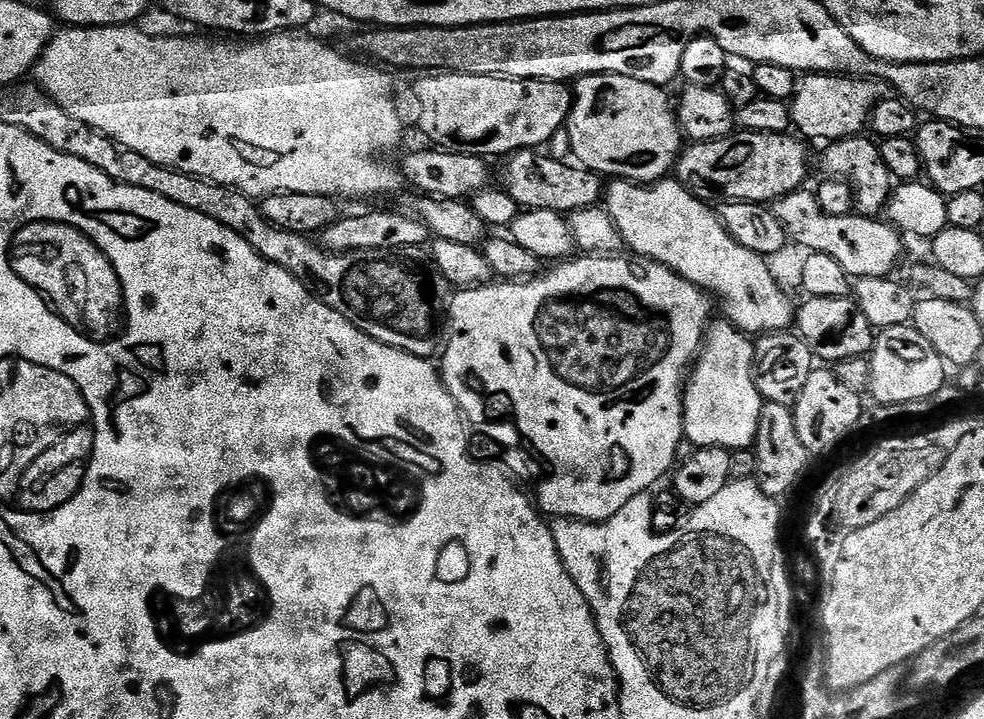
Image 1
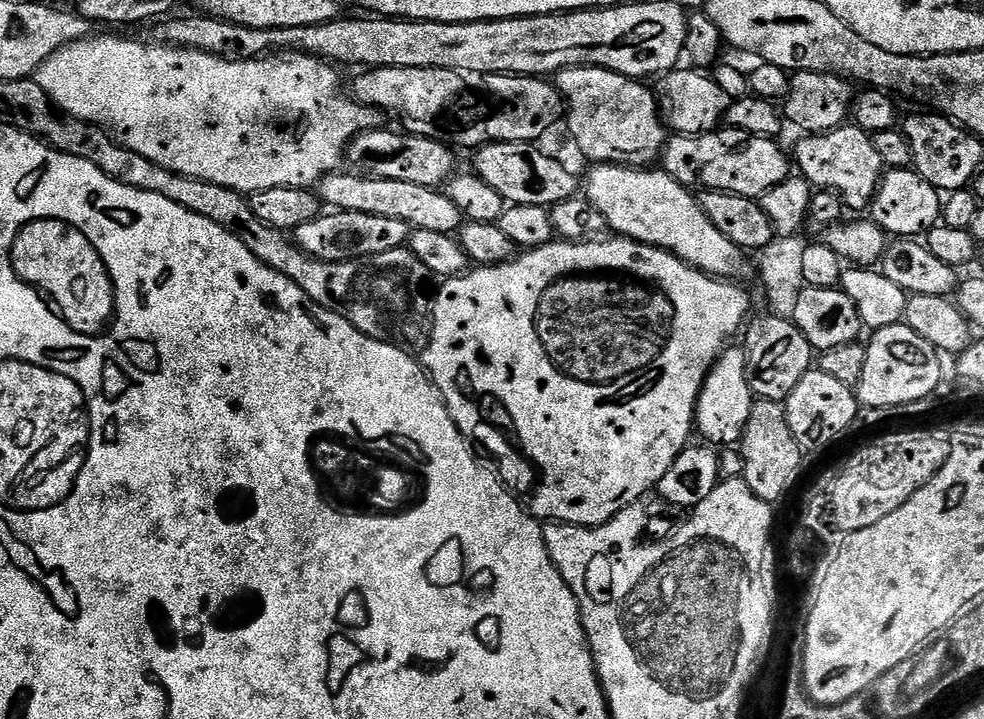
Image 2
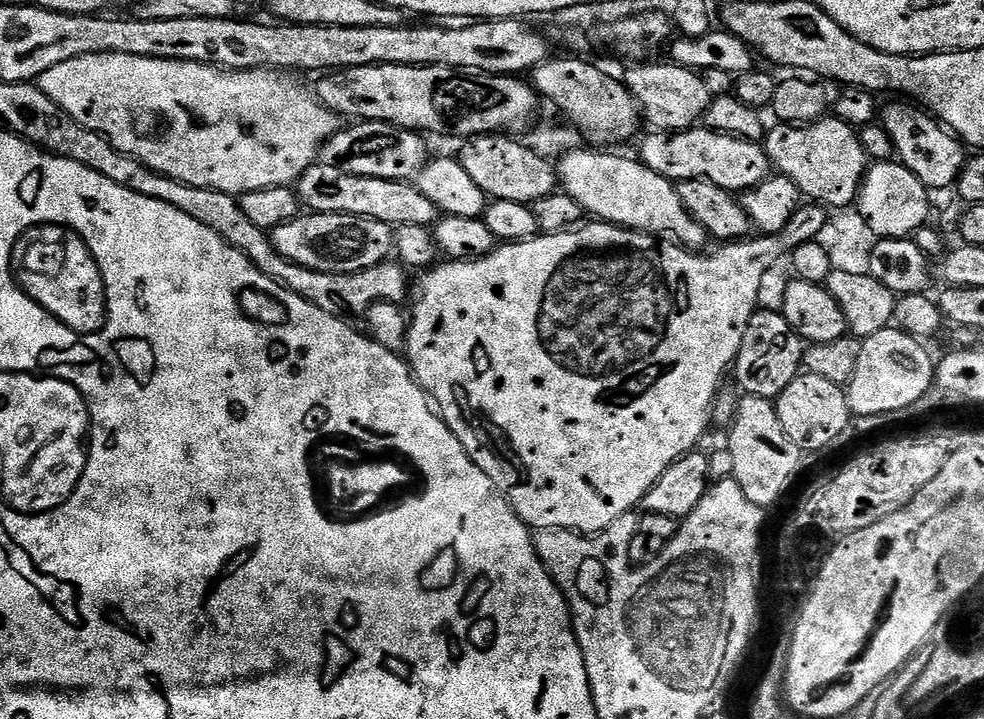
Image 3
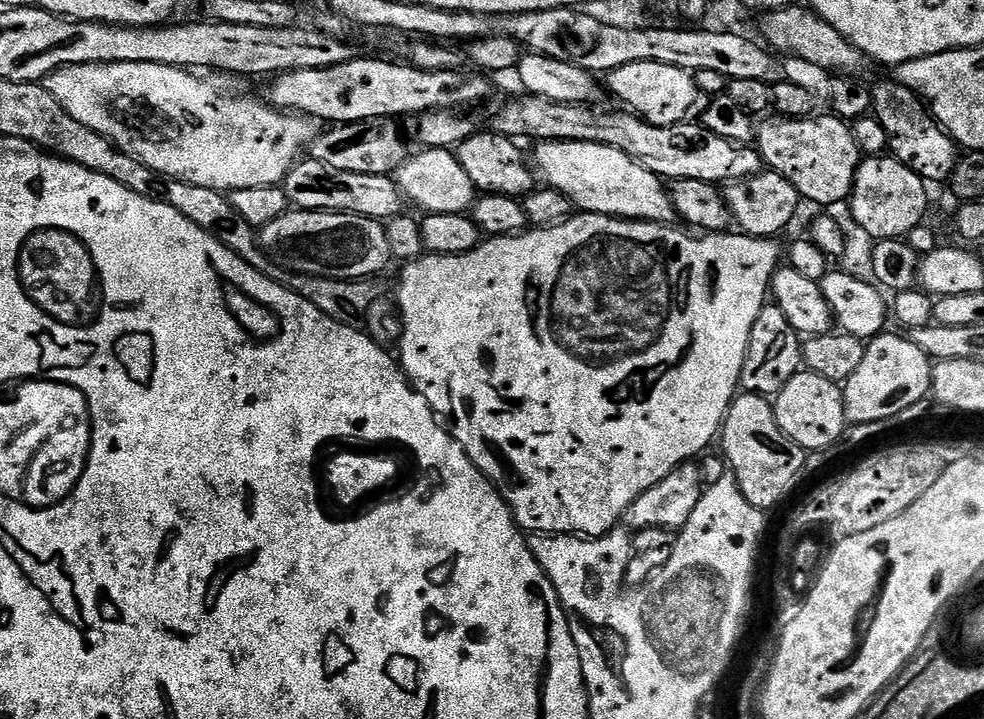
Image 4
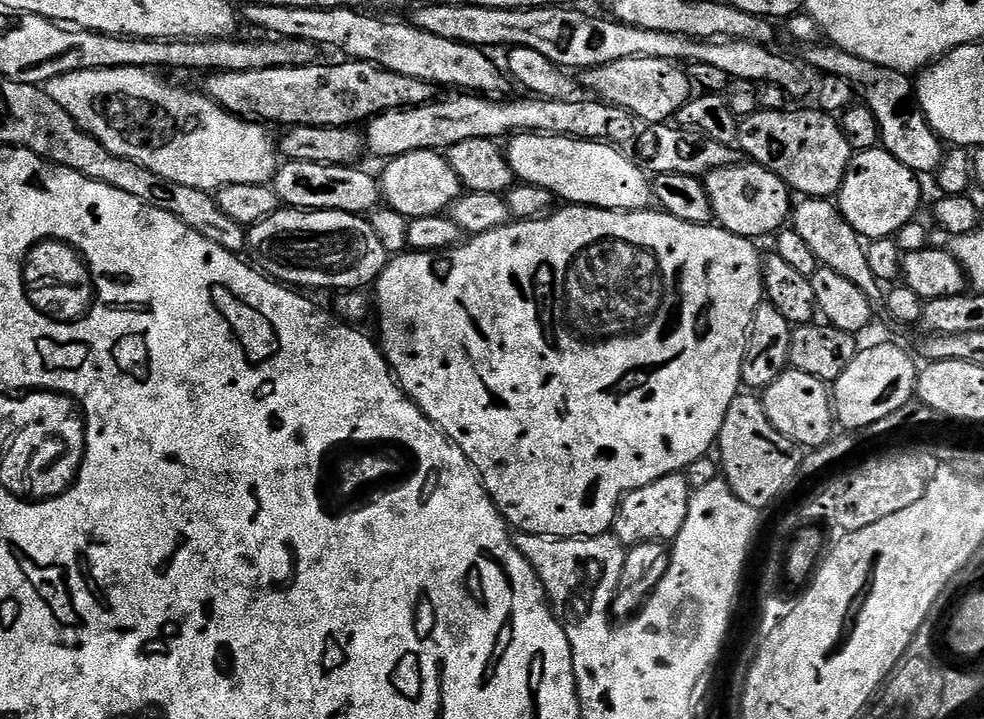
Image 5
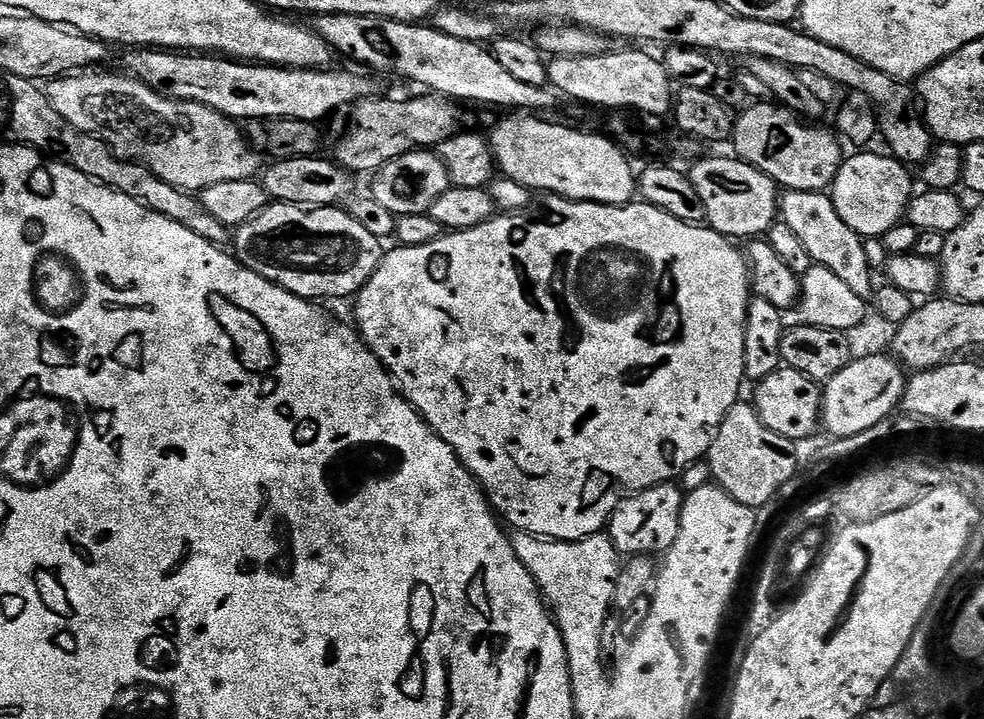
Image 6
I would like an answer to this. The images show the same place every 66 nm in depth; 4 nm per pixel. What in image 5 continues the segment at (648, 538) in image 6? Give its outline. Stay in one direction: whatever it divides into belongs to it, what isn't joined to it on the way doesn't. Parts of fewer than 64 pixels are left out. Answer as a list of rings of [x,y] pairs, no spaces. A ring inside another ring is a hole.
[[[679,472],[666,474],[666,478],[658,478],[658,482],[650,482],[650,486],[642,486],[624,496],[616,507],[616,520],[612,523],[611,531],[625,546],[675,541],[686,522],[693,491],[687,475]]]

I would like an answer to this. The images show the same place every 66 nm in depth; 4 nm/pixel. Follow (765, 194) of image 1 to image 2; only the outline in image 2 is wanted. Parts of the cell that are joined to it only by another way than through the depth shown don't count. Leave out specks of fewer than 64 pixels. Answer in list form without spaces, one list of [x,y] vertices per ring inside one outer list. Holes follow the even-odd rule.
[[[727,126],[706,132],[703,136],[672,134],[667,137],[664,146],[662,168],[670,174],[670,178],[689,190],[701,188],[709,192],[759,198],[790,175],[789,153],[787,156],[776,143],[775,139],[751,136],[748,132]]]

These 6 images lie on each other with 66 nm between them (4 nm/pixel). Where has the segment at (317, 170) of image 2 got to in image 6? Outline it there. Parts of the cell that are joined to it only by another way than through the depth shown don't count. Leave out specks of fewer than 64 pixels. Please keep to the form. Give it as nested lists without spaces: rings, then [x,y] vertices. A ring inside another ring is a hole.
[[[69,74],[47,81],[46,95],[50,106],[54,106],[54,110],[58,110],[58,114],[62,114],[66,122],[70,122],[70,126],[96,136],[124,160],[135,160],[137,164],[144,164],[154,174],[158,174],[158,178],[170,182],[170,186],[199,194],[206,186],[214,186],[214,182],[251,180],[261,171],[261,157],[250,150],[241,129],[239,132],[236,129],[239,127],[227,116],[194,102],[177,103],[175,100],[162,98],[162,94],[127,74],[88,75],[92,74]]]

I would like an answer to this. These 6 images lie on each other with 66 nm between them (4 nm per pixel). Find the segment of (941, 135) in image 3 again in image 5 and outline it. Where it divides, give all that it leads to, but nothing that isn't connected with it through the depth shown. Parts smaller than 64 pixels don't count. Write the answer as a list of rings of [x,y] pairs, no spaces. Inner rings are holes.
[[[816,42],[805,47],[808,49],[804,52],[803,63],[817,68],[817,73],[825,76],[837,76],[849,80],[856,90],[857,97],[868,105],[868,109],[878,122],[882,147],[902,162],[902,166],[908,167],[914,173],[935,173],[944,160],[946,144],[928,125],[924,111],[917,104],[913,81],[903,72],[895,72],[874,62],[860,60],[854,54],[843,52],[831,43],[820,43]]]

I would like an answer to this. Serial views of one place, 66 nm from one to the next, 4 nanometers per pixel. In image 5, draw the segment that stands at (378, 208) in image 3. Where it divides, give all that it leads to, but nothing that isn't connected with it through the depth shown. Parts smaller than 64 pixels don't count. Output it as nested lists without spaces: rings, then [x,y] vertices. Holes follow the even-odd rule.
[[[290,160],[277,167],[274,177],[276,196],[281,205],[314,212],[355,212],[367,214],[381,203],[380,182],[360,166],[319,164]]]

